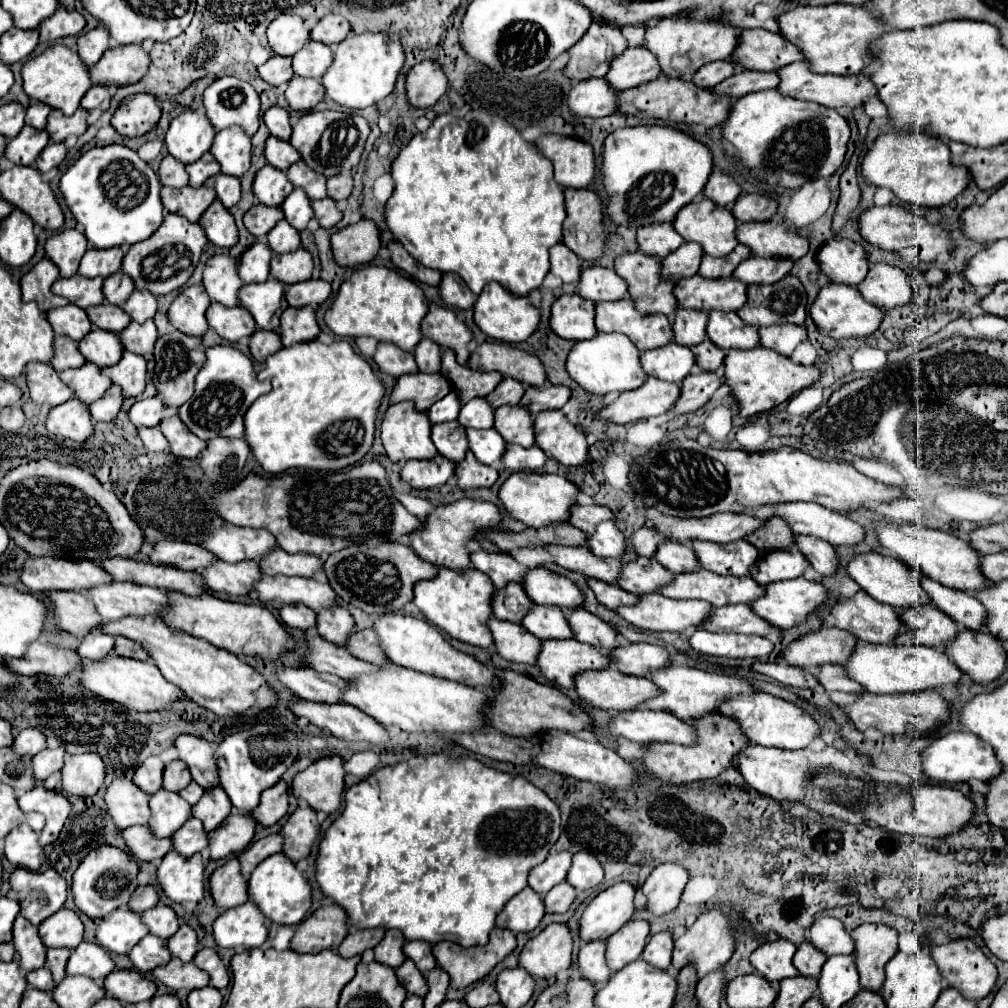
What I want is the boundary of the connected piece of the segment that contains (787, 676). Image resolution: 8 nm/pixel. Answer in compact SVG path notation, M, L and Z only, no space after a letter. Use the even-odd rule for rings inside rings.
M754 662L754 672L760 672L764 676L770 676L774 680L778 680L784 686L792 686L792 688L816 688L816 676L810 670L802 670L790 664L768 664L768 662Z

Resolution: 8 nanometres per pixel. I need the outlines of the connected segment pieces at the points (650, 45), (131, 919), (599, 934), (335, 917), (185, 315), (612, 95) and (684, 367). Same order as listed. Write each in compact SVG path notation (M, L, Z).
M672 16L668 20L660 20L656 26L646 28L646 38L642 46L648 48L660 60L660 68L664 76L688 78L696 74L696 70L708 62L728 60L738 42L738 34L740 34L740 28L730 26L730 24Z
M124 906L98 924L96 942L108 952L128 954L146 934L148 928L142 924L140 916Z
M620 882L602 890L584 910L580 918L580 938L584 942L606 940L620 926L624 926L634 914L634 894L636 888Z
M330 904L314 910L306 920L302 920L302 924L296 926L290 950L300 954L316 954L326 948L334 950L346 934L346 912L338 904Z
M202 284L184 288L168 308L170 324L188 334L188 336L204 336L208 330L206 308L210 306L210 298Z
M590 78L572 86L568 108L580 118L600 118L616 112L616 100L616 92L604 78Z
M670 342L666 346L646 350L640 354L640 364L646 376L656 376L664 382L682 382L696 366L690 348Z

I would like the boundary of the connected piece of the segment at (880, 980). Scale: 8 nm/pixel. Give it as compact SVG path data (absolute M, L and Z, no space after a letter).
M862 924L856 926L850 936L856 942L852 956L860 972L860 986L880 992L886 980L884 966L898 950L898 932L884 924Z

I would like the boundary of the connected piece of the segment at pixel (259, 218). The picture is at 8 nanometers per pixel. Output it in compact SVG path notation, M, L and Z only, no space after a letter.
M254 204L246 214L244 214L244 226L248 228L248 232L256 238L264 238L274 226L276 222L280 222L284 218L280 208L270 208L264 204Z

